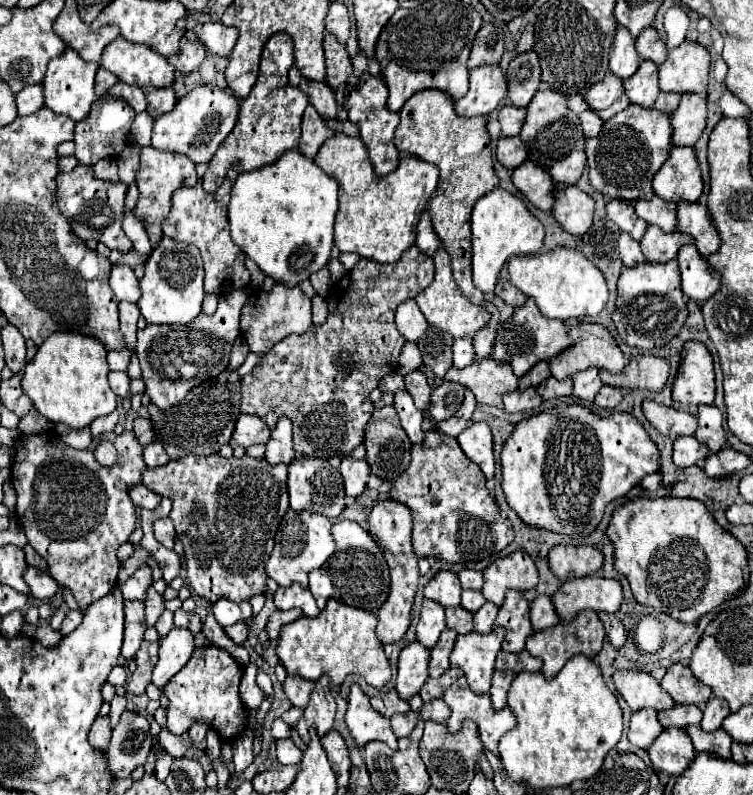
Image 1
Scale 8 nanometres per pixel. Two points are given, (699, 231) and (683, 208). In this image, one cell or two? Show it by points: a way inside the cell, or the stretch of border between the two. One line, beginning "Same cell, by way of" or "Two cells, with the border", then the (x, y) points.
Same cell, by way of (697, 220)

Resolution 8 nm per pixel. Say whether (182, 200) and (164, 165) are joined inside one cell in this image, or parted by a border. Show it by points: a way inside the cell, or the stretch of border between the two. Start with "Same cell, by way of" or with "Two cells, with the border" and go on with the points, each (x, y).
Two cells, with the border (163, 237), (161, 223), (166, 219), (166, 216), (170, 213), (172, 196), (179, 189), (185, 187), (194, 187), (200, 180)

